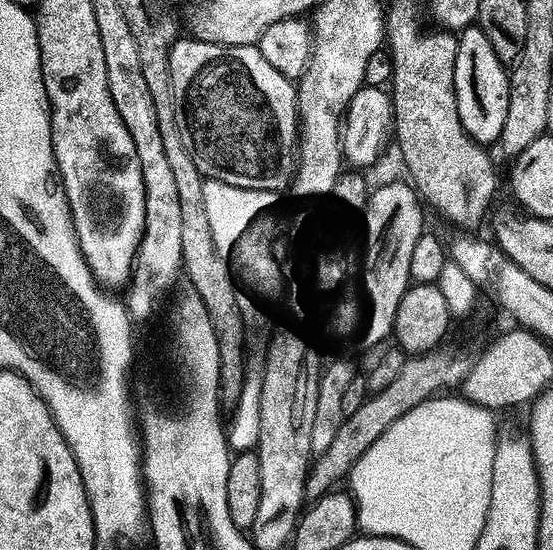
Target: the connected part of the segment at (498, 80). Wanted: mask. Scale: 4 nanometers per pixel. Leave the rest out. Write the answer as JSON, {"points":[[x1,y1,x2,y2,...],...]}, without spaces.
{"points":[[479,26,462,31,455,69,457,112,467,135,484,148,494,147,500,141,509,115,510,88,508,67,498,58,485,31]]}

